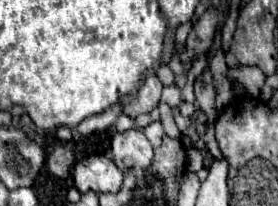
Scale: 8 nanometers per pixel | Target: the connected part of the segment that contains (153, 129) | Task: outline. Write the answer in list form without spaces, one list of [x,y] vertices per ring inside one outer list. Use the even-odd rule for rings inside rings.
[[[154,121],[154,123],[150,123],[148,127],[144,127],[144,135],[148,137],[148,141],[150,141],[154,147],[158,147],[160,141],[162,141],[162,135],[164,135],[162,123],[160,123],[160,121]]]

